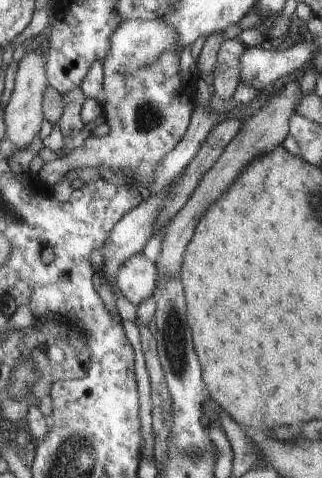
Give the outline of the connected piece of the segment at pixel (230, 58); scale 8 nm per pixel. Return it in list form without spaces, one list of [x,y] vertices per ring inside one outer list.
[[[237,38],[225,40],[219,48],[213,69],[213,89],[224,100],[233,97],[235,88],[240,83],[240,59],[249,48],[251,47],[243,44]]]

